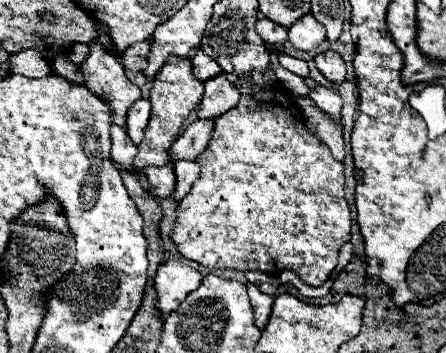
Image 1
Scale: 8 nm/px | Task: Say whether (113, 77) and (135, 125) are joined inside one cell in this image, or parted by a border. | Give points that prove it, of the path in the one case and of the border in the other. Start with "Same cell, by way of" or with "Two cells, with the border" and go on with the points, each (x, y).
Two cells, with the border (126, 129), (126, 117), (129, 108), (131, 108), (131, 106), (137, 100), (140, 100), (142, 98)

